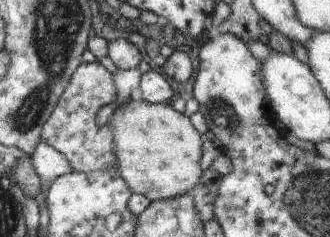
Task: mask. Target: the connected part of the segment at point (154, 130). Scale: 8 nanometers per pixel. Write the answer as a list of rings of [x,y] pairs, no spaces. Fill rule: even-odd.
[[[135,95],[113,112],[108,126],[114,140],[115,167],[132,193],[151,201],[192,193],[202,176],[200,159],[203,153],[201,134],[188,115],[176,112],[171,103],[150,104]]]

